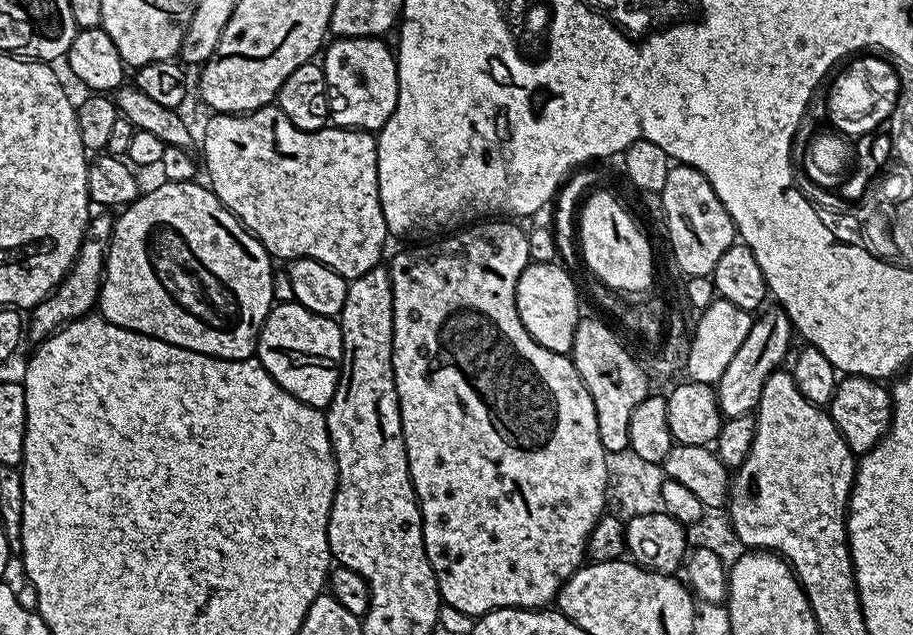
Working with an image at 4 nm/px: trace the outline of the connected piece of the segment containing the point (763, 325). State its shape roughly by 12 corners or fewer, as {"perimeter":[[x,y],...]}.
{"perimeter":[[779,306],[753,321],[714,385],[724,418],[755,413],[788,352]]}

